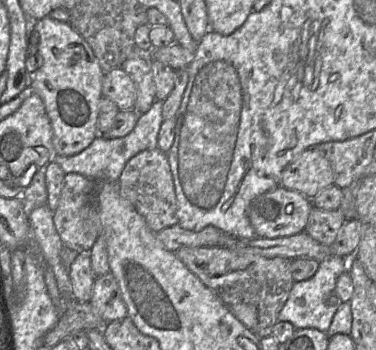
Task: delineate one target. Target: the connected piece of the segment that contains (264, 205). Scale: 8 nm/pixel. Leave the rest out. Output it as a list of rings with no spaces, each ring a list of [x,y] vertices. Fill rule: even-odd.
[[[279,185],[250,203],[248,218],[255,237],[290,236],[305,230],[312,206],[311,199]]]

